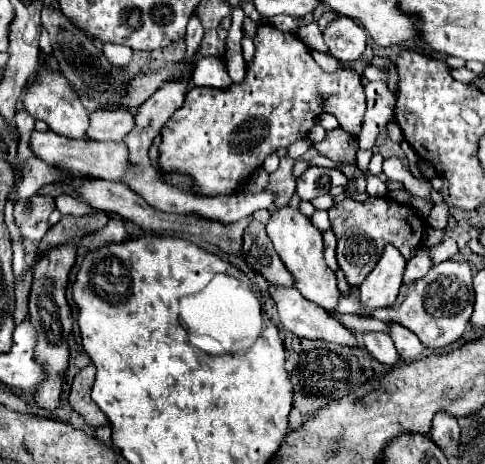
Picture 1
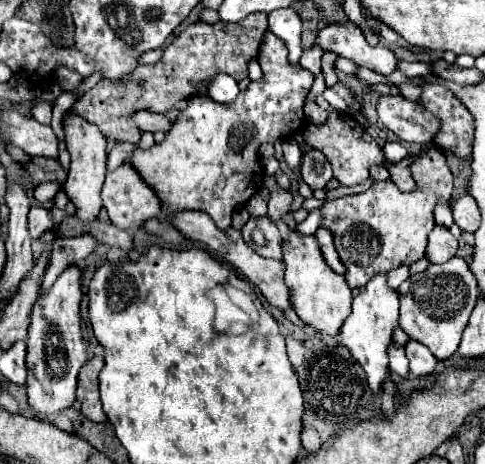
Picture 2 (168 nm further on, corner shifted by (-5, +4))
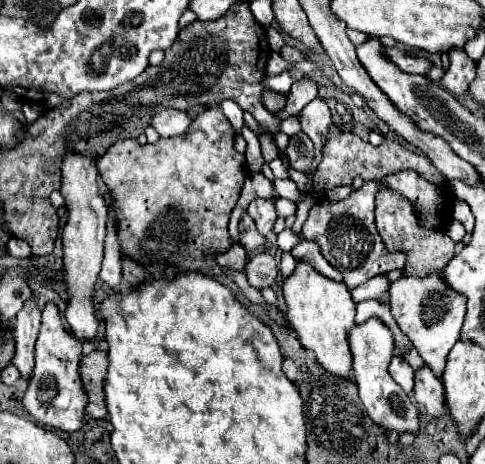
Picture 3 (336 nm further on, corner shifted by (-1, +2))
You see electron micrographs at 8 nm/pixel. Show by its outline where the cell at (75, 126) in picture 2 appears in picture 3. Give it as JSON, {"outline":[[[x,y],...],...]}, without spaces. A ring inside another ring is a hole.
{"outline":[[[66,153],[62,161],[60,193],[66,199],[66,209],[68,209],[68,223],[62,231],[62,245],[64,245],[64,271],[66,271],[64,281],[68,285],[70,303],[64,315],[76,339],[94,339],[98,331],[98,319],[94,315],[92,291],[100,273],[100,261],[104,257],[104,235],[106,235],[106,215],[108,215],[108,203],[98,189],[96,161],[80,153]]]}

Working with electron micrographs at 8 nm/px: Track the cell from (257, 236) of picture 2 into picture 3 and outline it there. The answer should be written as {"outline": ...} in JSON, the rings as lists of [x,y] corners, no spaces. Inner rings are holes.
{"outline":[[[242,215],[242,219],[240,219],[240,245],[248,253],[266,253],[272,247],[272,245],[268,245],[266,237],[262,233],[258,233],[254,221],[248,215]]]}

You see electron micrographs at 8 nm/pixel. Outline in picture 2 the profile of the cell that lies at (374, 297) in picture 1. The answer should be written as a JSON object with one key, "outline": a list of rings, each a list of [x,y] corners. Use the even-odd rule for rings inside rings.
{"outline":[[[380,273],[368,281],[368,285],[360,291],[358,297],[354,297],[352,313],[344,321],[338,343],[348,347],[352,357],[362,365],[366,371],[368,387],[372,389],[372,395],[378,395],[382,391],[384,381],[390,377],[388,369],[388,345],[392,343],[392,331],[398,327],[398,293],[394,289],[388,289],[386,275]]]}

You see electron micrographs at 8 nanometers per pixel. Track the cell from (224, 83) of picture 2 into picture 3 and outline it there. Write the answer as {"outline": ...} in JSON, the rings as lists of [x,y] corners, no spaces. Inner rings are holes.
{"outline":[[[224,99],[224,101],[220,103],[220,109],[224,111],[224,115],[226,115],[228,121],[232,123],[232,127],[240,133],[242,125],[244,125],[244,111],[242,111],[242,107],[236,105],[236,103],[230,101],[230,99]]]}

